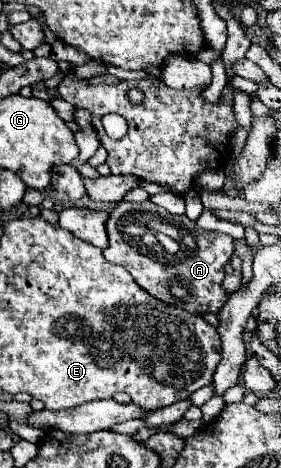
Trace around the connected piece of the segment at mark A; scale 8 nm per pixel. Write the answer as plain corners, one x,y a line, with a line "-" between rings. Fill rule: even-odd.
121,201
109,215
107,233
109,233
109,247
103,251
105,259
113,265
125,267
127,273
133,275
135,283
141,289
145,289
149,295
153,295
169,305
183,307
189,313
197,313
197,315
201,315
203,311
217,313
221,309
221,305
225,303
227,293
221,289
221,281
225,277
223,267
231,261
231,255
235,251
233,237
197,229
197,227
193,227
193,221
187,215
173,215
151,201
143,201
143,203
-
123,225
145,225
151,233
163,233
163,235
171,237
179,245
177,255
171,255
169,261
167,259
163,261
157,255
141,253
137,247
127,243
-
173,287
177,287
179,291
175,293

